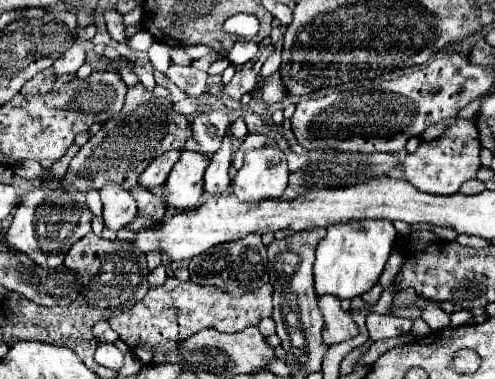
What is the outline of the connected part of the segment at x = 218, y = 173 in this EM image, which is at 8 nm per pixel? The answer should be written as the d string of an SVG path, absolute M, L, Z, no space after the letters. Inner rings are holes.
M225 136L221 150L213 154L211 164L205 170L205 178L203 178L205 186L203 186L203 190L207 194L223 194L223 192L227 192L227 188L231 184L231 178L227 174L229 166L231 166L231 138Z

